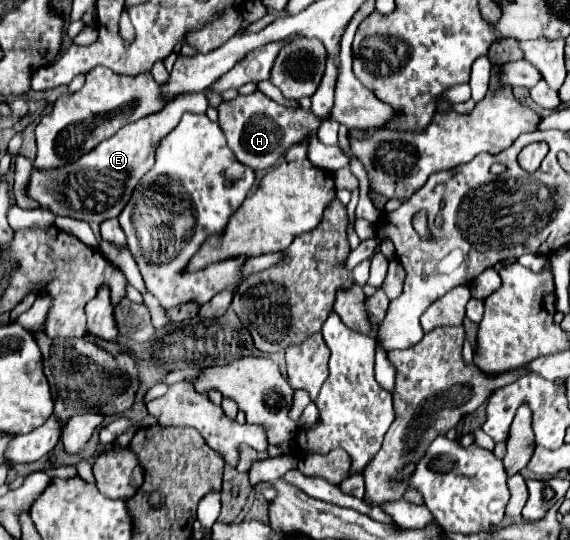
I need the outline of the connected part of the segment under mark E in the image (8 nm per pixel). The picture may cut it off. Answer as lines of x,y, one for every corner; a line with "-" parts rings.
206,92
198,96
178,96
174,104
166,104
152,116
144,116
134,124
126,124
112,138
102,140
92,152
66,164
58,170
32,170
28,194
40,204
48,206
58,216
70,216
88,224
100,224
108,218
116,218
128,204
138,180
154,166
154,148
158,140
172,132
184,112
206,112

